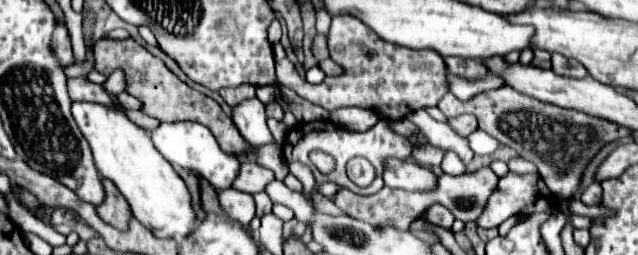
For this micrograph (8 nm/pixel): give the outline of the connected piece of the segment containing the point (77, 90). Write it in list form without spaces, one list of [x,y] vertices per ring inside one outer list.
[[[70,78],[68,80],[68,92],[70,92],[70,98],[74,102],[76,100],[90,100],[90,102],[112,106],[108,92],[102,86],[90,82],[88,78]]]

